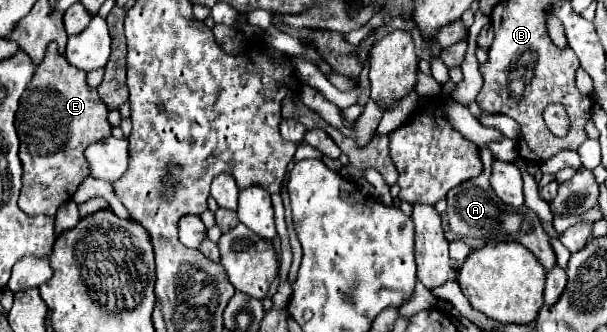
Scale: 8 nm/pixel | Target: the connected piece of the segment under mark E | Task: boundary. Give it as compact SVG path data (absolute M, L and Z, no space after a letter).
M54 42L46 48L44 60L20 98L16 130L20 138L20 160L24 166L18 206L30 216L54 216L60 204L70 200L80 182L90 174L84 158L86 146L112 134L108 108L100 102L96 88L88 86L86 72L68 64L64 54L56 50Z

